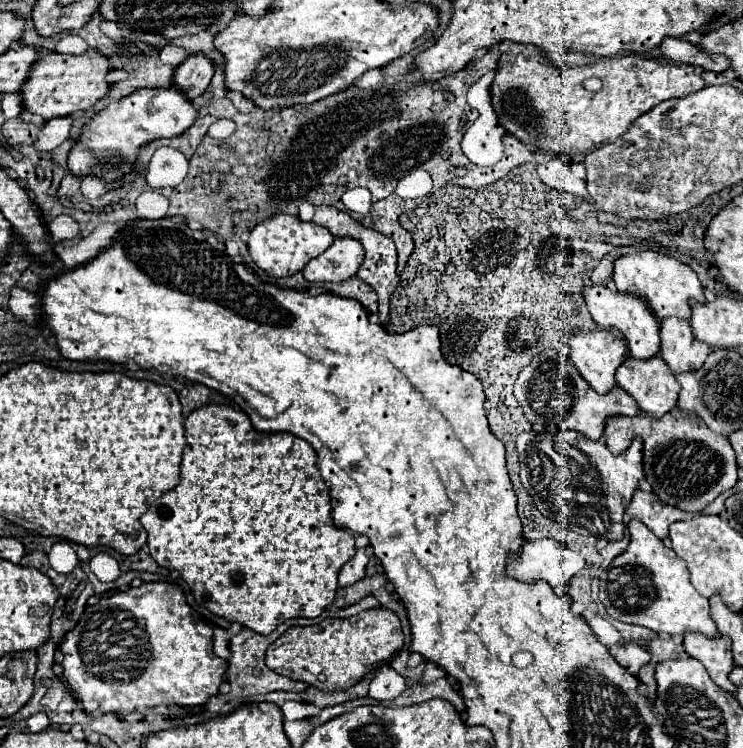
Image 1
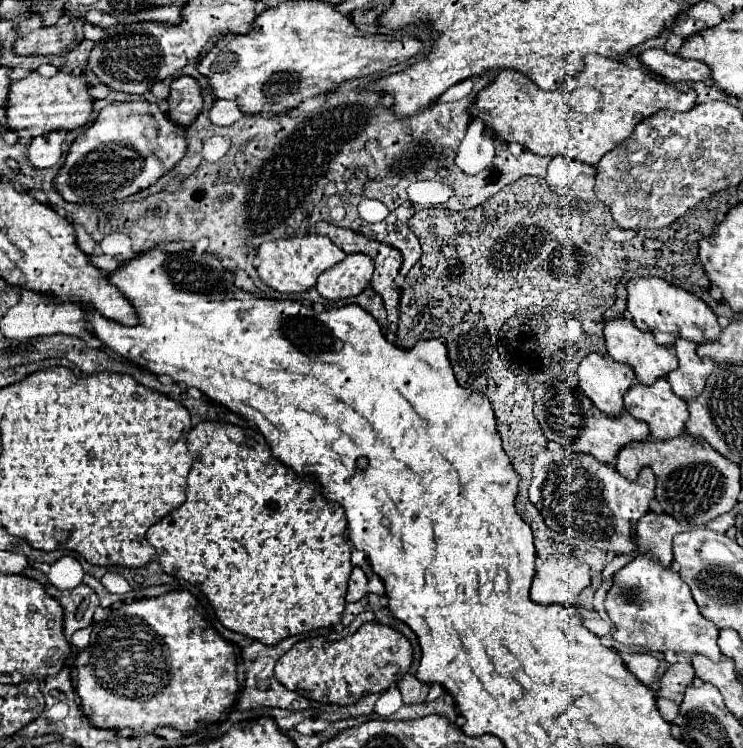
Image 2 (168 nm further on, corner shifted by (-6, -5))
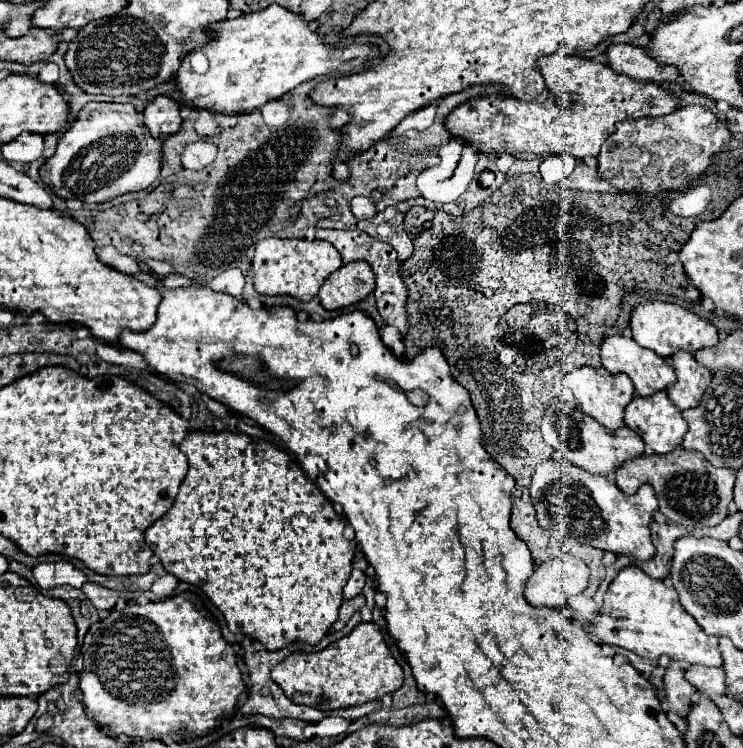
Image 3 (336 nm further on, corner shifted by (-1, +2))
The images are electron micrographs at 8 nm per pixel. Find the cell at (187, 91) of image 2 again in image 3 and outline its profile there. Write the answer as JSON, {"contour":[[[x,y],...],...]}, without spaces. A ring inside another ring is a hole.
{"contour":[[[160,94],[156,96],[146,108],[144,108],[144,124],[152,132],[152,136],[170,136],[180,130],[182,118],[180,118],[180,104],[168,96]]]}

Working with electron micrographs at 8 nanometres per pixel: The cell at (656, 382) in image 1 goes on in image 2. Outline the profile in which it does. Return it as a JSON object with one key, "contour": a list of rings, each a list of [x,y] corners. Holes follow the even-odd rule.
{"contour":[[[657,379],[657,383],[645,387],[641,383],[633,385],[627,393],[625,393],[625,411],[629,415],[633,415],[639,421],[645,421],[649,425],[649,433],[653,441],[667,441],[667,439],[675,439],[685,431],[685,421],[687,421],[687,403],[673,395],[667,379]]]}

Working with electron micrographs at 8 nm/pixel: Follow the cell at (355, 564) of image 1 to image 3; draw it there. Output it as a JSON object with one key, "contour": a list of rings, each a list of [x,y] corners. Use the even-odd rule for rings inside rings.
{"contour":[[[354,568],[352,574],[350,574],[350,578],[348,578],[348,582],[346,582],[346,586],[344,586],[344,598],[358,596],[362,592],[362,588],[364,588],[364,582],[366,582],[364,572],[360,572],[358,568]]]}

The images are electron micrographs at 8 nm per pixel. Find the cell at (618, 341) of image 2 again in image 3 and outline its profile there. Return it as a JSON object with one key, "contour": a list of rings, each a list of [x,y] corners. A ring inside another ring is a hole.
{"contour":[[[622,334],[604,338],[604,342],[600,346],[600,356],[602,356],[602,366],[608,372],[612,372],[612,374],[624,372],[624,374],[630,376],[630,380],[634,382],[634,388],[636,388],[638,396],[652,396],[654,392],[666,390],[668,384],[674,384],[674,380],[676,380],[676,372],[666,362],[666,358],[656,356],[656,352],[652,352],[648,348],[640,348],[640,344],[636,344],[634,338],[626,338]]]}

